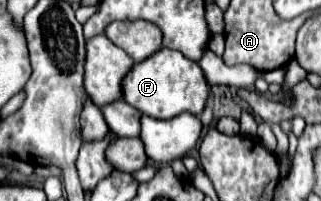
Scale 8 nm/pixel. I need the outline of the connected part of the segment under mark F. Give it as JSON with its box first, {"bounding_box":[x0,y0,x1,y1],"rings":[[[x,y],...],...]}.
{"bounding_box":[123,49,211,119],"rings":[[[161,49],[149,59],[137,63],[123,81],[123,99],[153,119],[173,119],[183,111],[201,115],[209,97],[211,87],[199,63],[187,59],[175,49]]]}

